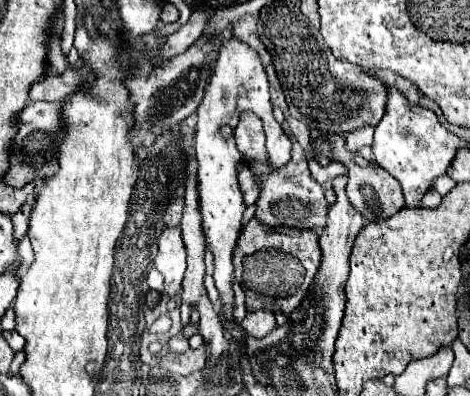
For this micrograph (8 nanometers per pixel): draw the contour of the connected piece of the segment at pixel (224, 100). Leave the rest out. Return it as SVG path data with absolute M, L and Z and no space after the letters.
M237 37L223 39L209 87L205 89L205 95L195 111L197 113L195 151L197 151L197 163L199 163L199 203L201 203L201 215L203 215L203 231L207 237L207 245L211 247L211 251L215 255L213 279L215 279L215 287L221 293L223 323L235 343L241 343L245 337L241 327L231 317L231 307L233 307L231 255L233 255L235 241L241 231L241 215L245 211L241 189L237 183L237 163L243 157L237 151L233 139L225 141L219 135L219 127L231 125L235 129L235 125L239 121L239 113L245 109L253 111L263 121L265 135L267 135L267 153L269 153L271 165L275 165L275 167L285 165L291 157L291 139L283 133L281 125L275 121L275 117L271 113L273 105L269 101L269 81L267 81L267 73L261 63L261 57L259 57L259 53L255 53L255 49L251 49L247 43L239 41Z

